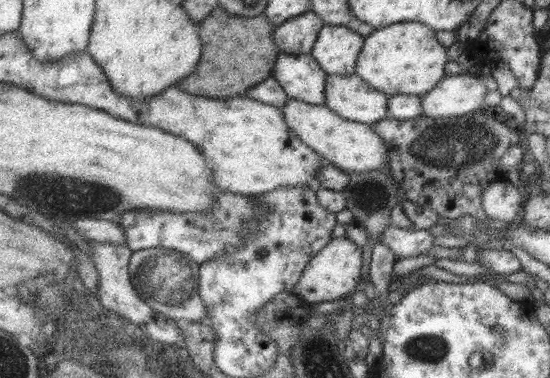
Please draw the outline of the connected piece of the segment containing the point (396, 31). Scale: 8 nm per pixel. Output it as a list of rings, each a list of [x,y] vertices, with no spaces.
[[[400,22],[374,30],[363,39],[353,73],[388,96],[400,93],[421,97],[445,75],[446,62],[446,48],[438,43],[433,29],[420,22]]]

